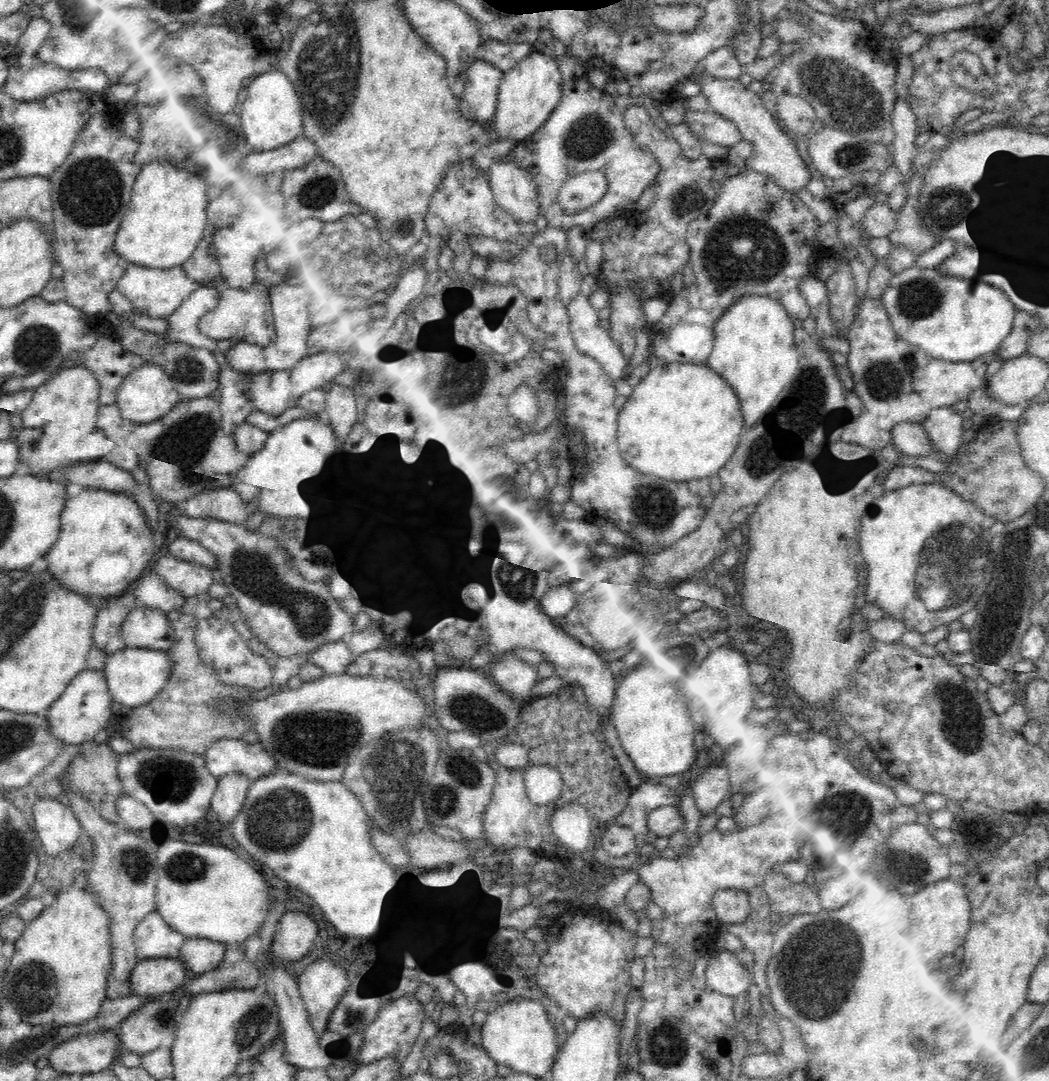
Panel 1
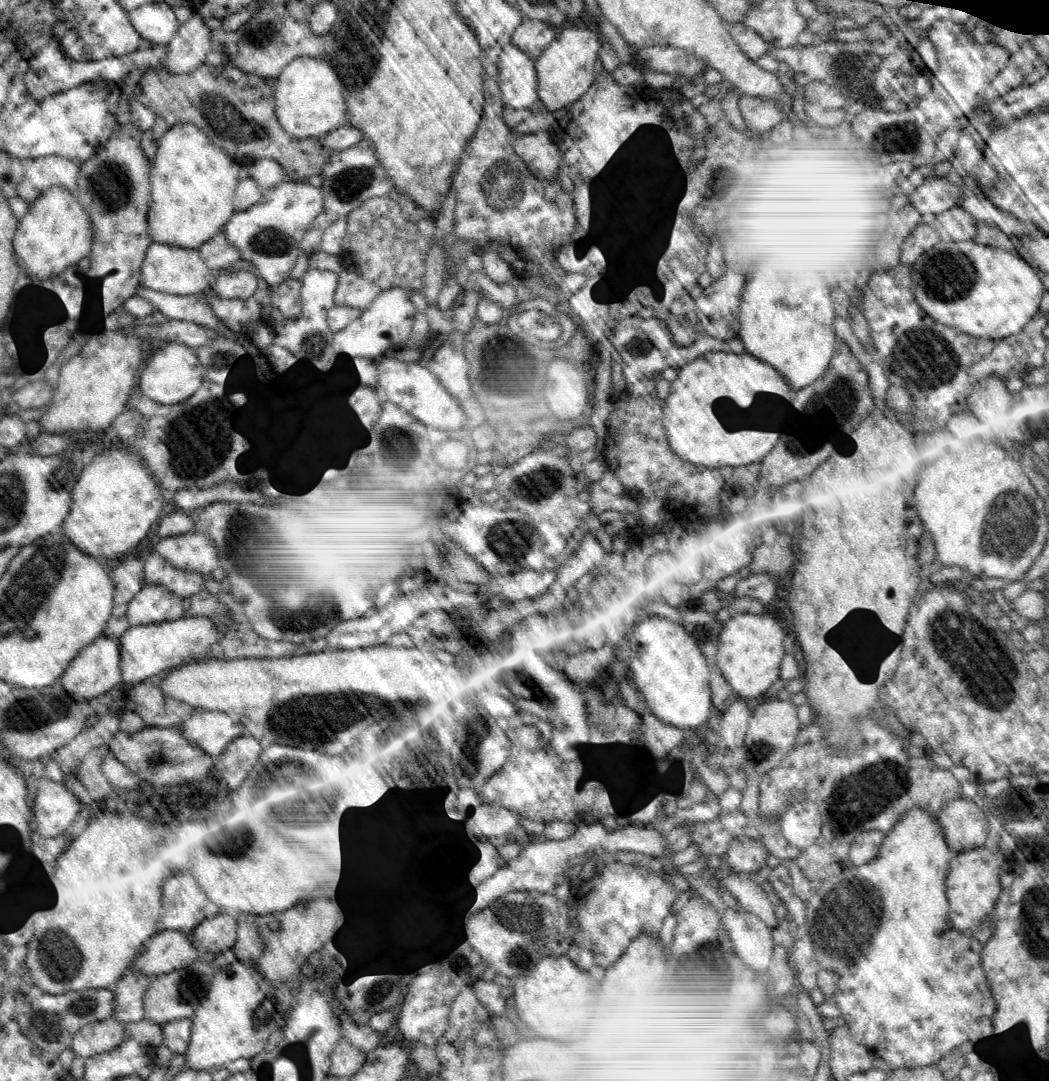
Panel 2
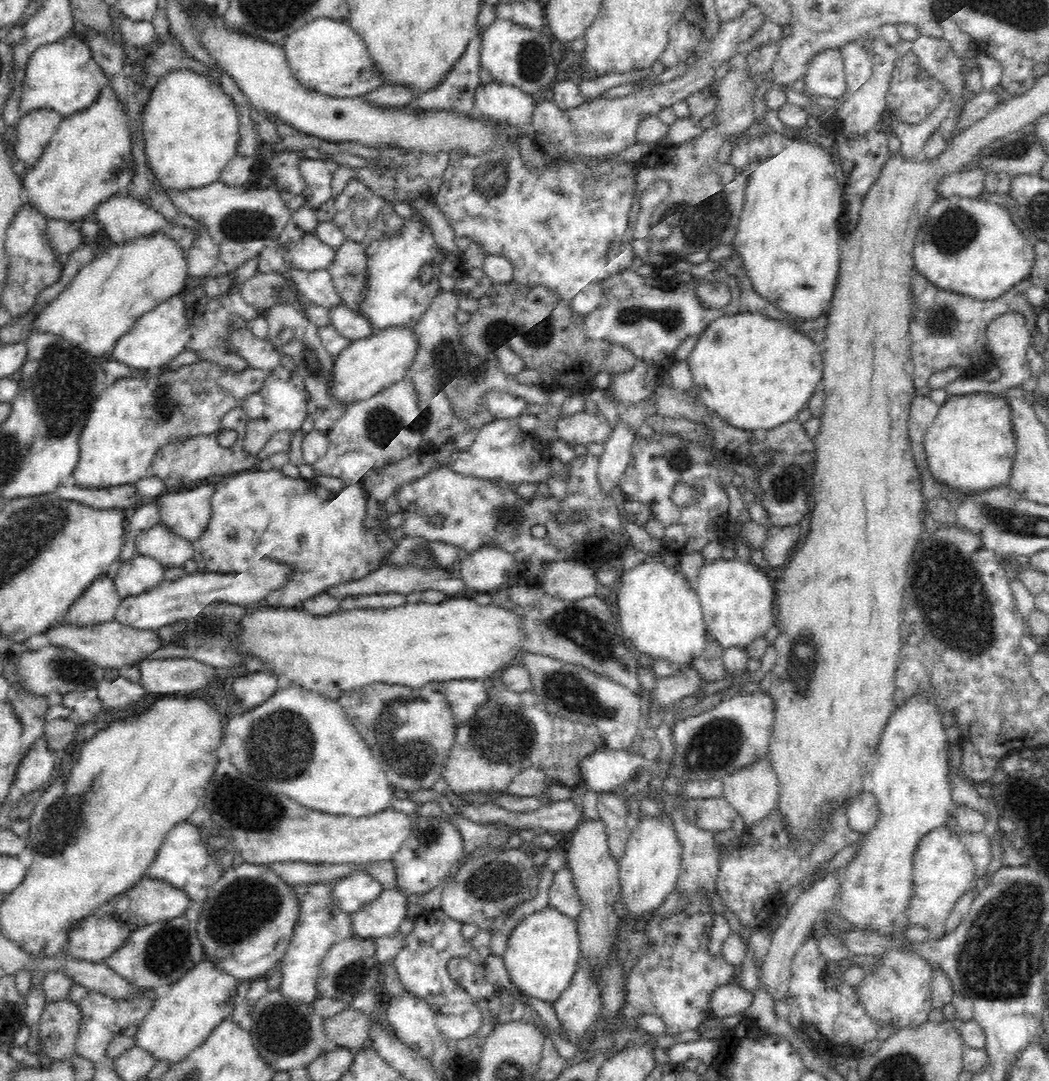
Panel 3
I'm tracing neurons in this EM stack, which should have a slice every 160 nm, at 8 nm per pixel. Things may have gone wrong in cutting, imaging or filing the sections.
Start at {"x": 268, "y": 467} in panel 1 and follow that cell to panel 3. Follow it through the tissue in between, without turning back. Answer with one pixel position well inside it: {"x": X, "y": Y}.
{"x": 367, "y": 367}

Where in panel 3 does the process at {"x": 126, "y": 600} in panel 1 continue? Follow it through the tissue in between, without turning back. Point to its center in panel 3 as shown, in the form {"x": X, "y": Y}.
{"x": 147, "y": 516}

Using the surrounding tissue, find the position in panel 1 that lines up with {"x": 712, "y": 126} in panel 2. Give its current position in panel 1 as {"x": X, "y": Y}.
{"x": 679, "y": 142}

